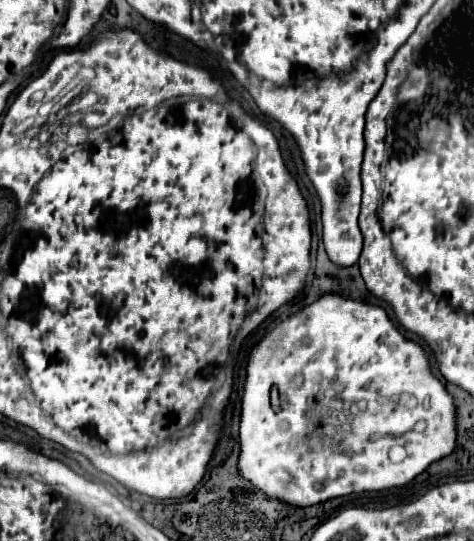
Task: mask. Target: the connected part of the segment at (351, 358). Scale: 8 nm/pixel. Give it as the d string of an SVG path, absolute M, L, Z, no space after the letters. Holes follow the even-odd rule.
M326 293L326 295L318 297L318 301L314 301L312 305L308 305L302 311L284 319L276 329L268 331L250 349L246 381L244 381L244 395L242 395L242 409L240 409L240 455L238 455L236 469L238 469L238 477L252 483L266 499L284 501L294 507L310 507L310 505L324 503L328 499L336 499L336 497L344 497L344 495L352 495L352 493L404 487L414 477L424 473L428 469L428 465L448 457L454 451L456 425L458 425L456 405L454 405L448 389L432 373L430 357L422 349L422 345L406 339L382 307L374 307L374 305L368 305L358 299L348 301L346 297L340 297L338 293ZM394 445L402 445L406 451L406 457L398 463L394 463L390 459L390 449Z

